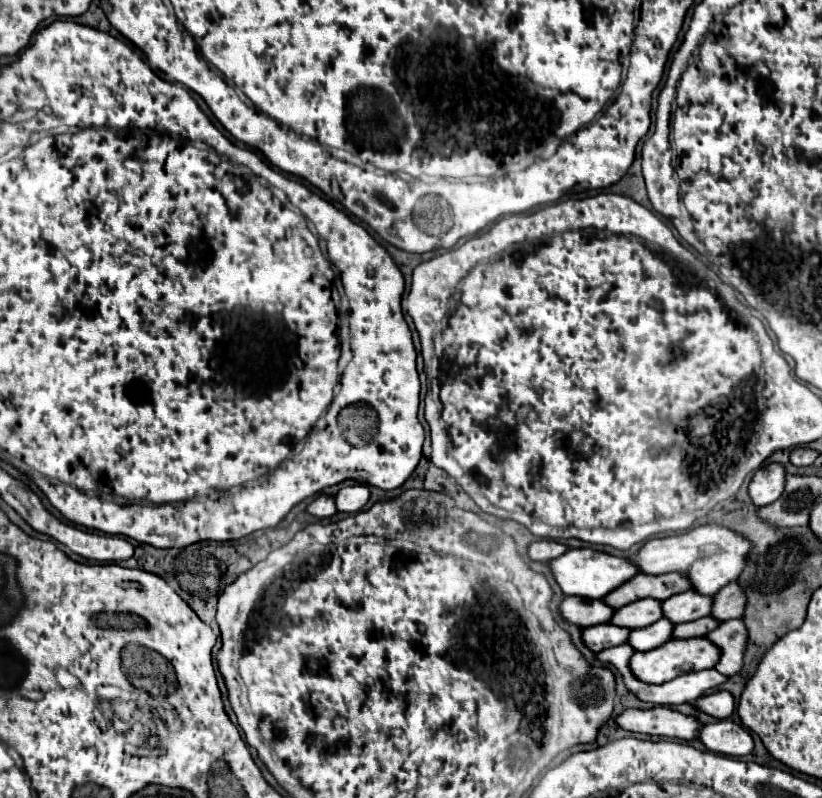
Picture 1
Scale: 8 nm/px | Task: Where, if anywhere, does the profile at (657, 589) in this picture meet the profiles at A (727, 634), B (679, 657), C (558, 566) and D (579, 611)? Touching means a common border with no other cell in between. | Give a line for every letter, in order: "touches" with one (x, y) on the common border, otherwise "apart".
A: apart
B: apart
C: touches (619, 585)
D: touches (606, 604)

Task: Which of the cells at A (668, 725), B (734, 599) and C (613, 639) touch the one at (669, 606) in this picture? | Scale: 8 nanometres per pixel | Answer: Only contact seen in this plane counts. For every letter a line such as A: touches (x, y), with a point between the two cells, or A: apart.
A: apart
B: touches (711, 605)
C: apart

